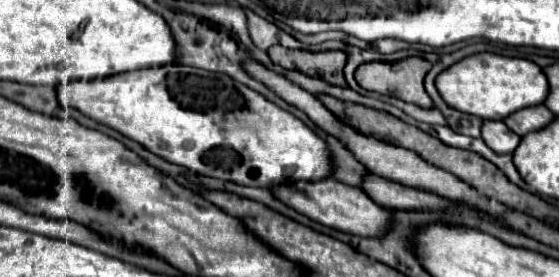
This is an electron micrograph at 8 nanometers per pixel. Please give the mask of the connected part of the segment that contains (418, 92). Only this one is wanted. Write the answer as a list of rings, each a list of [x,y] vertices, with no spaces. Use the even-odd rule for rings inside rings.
[[[411,56],[399,62],[363,64],[355,72],[355,80],[365,90],[389,94],[419,108],[433,108],[435,104],[431,102],[423,86],[423,80],[429,70],[431,64],[425,58]]]

